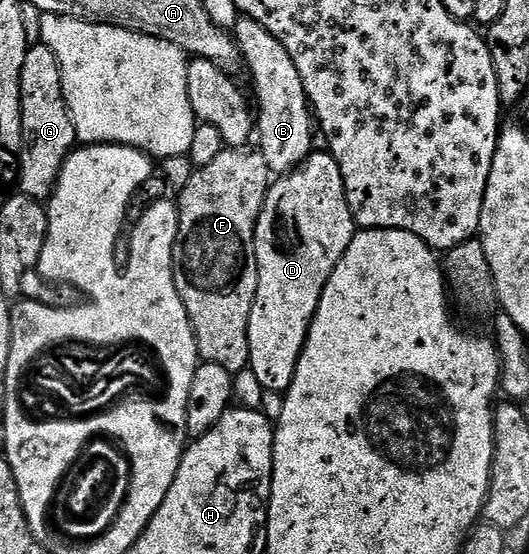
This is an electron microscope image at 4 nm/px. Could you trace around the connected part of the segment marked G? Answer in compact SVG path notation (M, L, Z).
M34 44L27 49L24 56L24 68L20 68L20 96L22 97L22 157L18 160L17 189L24 196L39 200L49 199L54 193L60 172L74 149L78 137L76 128L72 124L72 116L64 100L64 88L60 76L60 64L52 52L52 48L41 44Z

